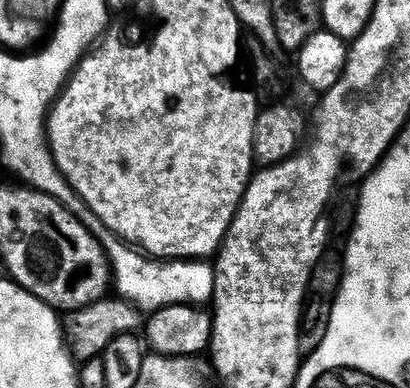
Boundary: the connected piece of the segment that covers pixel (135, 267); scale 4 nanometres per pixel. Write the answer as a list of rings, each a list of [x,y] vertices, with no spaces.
[[[90,206],[80,208],[76,215],[90,229],[100,237],[100,244],[108,256],[108,262],[114,277],[114,288],[127,303],[135,306],[141,313],[151,314],[159,308],[169,308],[175,304],[190,304],[204,306],[211,301],[214,294],[216,270],[211,263],[199,260],[170,260],[163,261],[153,258],[135,247],[129,246],[106,227],[90,210]]]

